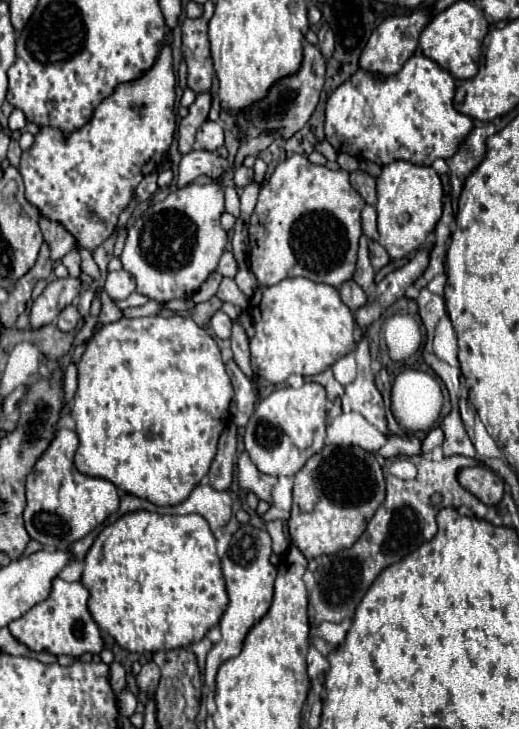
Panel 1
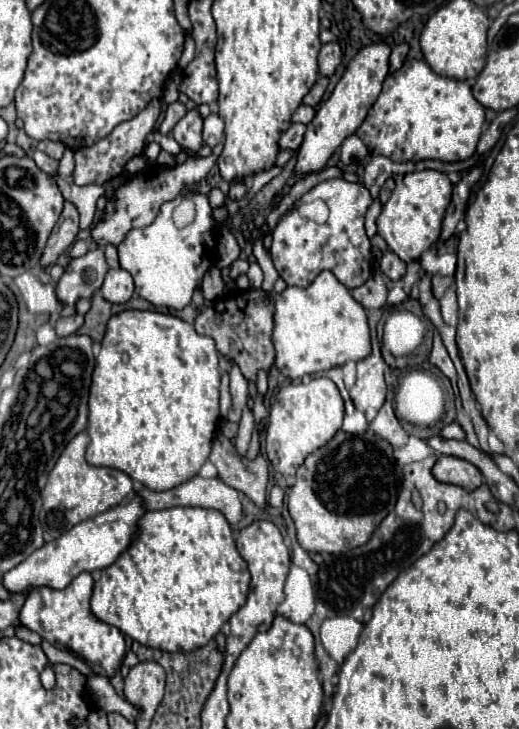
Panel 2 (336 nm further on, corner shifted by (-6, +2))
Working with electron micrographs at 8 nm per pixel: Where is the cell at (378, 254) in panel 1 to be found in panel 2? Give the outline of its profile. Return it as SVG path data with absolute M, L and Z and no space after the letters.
M385 251L383 253L383 259L381 259L381 271L389 279L397 281L397 279L401 279L405 275L405 263L393 251Z

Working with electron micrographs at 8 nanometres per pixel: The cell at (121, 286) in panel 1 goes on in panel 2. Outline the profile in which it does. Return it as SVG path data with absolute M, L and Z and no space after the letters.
M109 269L101 293L111 303L125 303L133 295L133 277L125 269Z

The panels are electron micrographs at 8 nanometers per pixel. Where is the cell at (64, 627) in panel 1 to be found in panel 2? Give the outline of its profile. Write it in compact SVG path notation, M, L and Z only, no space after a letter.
M89 573L77 575L61 591L49 589L49 587L33 589L27 595L27 599L19 611L19 623L29 627L31 631L39 633L51 645L65 649L65 651L73 653L75 657L81 657L83 661L89 663L91 669L103 669L103 675L107 679L111 679L111 677L115 677L117 669L123 663L125 639L117 627L99 621L91 613L91 609L89 609L91 591L93 591L93 579Z

